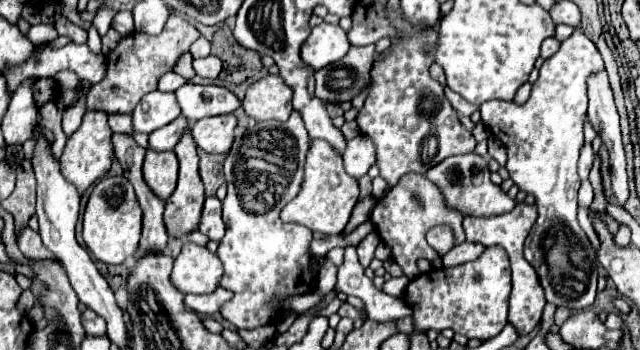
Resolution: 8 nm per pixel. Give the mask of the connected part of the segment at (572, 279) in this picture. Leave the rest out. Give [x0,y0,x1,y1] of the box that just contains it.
[481,28,603,310]

